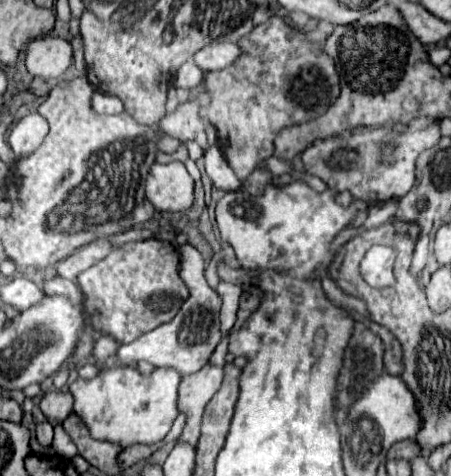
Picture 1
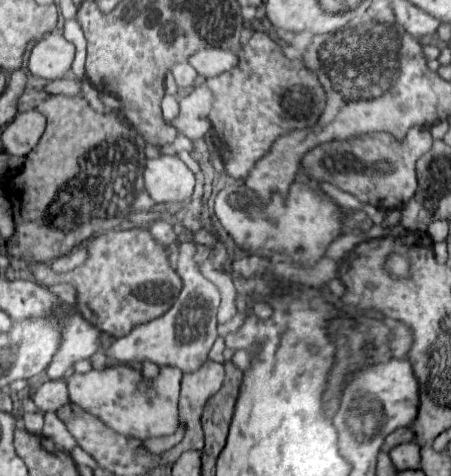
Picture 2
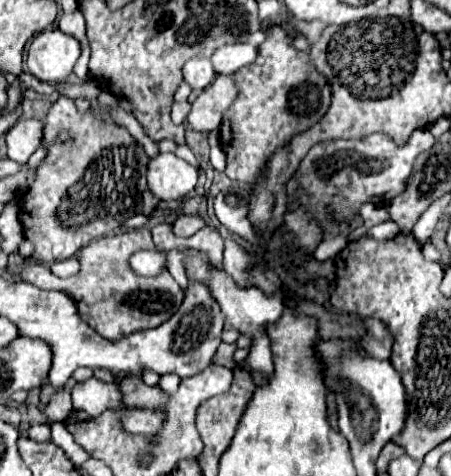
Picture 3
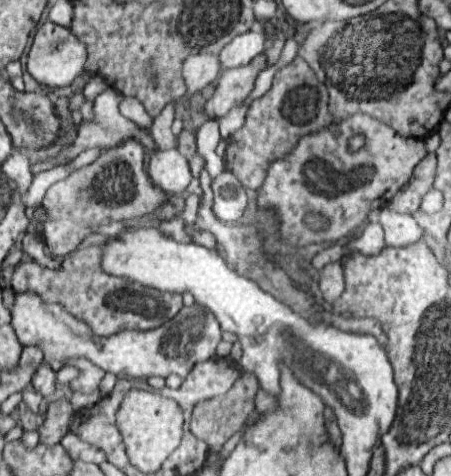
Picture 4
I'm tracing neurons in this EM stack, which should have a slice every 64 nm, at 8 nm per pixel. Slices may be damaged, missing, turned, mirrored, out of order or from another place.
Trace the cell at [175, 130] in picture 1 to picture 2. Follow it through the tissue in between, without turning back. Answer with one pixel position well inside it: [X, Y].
[195, 120]

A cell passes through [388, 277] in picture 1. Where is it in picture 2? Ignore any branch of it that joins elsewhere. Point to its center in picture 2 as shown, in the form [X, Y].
[398, 265]

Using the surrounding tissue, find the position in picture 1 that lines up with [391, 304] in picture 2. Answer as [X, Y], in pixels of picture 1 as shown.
[372, 307]

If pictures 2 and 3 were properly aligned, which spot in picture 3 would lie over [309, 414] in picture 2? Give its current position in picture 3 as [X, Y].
[319, 420]

